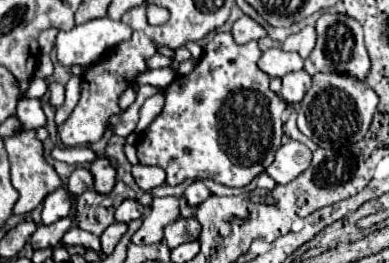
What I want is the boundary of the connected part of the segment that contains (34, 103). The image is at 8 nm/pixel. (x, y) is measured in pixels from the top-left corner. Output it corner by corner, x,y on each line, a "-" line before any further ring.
19,100
17,104
17,118
23,128
41,128
47,124
47,116
41,110
39,100

